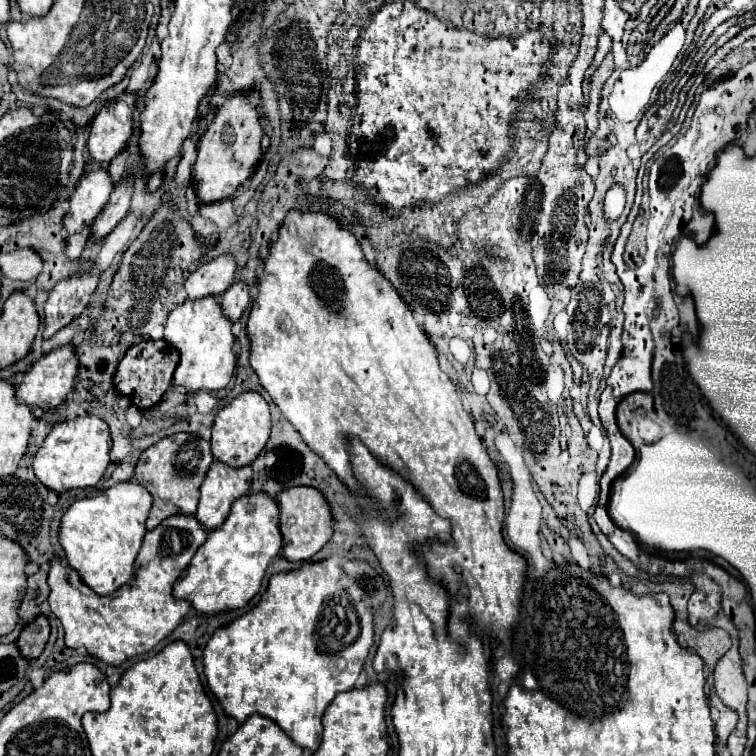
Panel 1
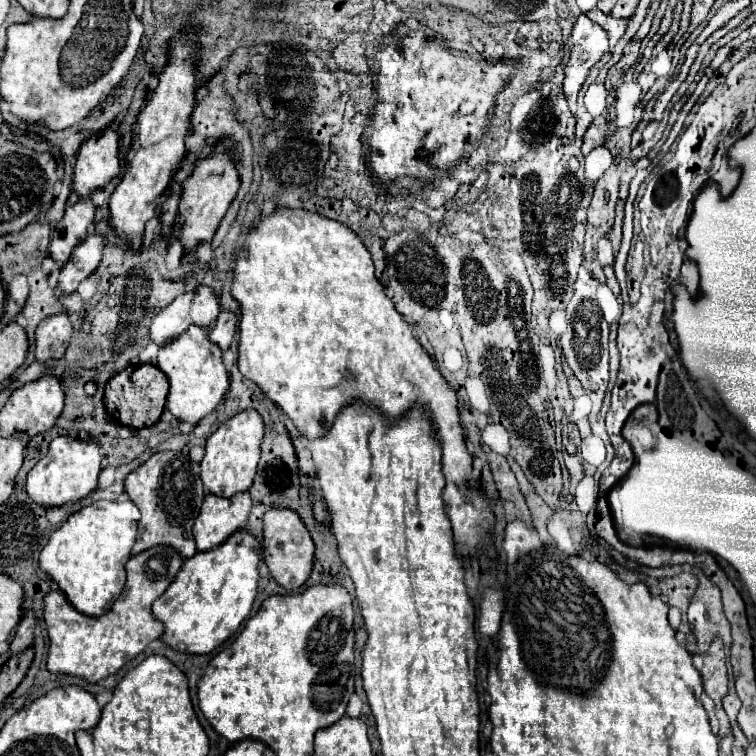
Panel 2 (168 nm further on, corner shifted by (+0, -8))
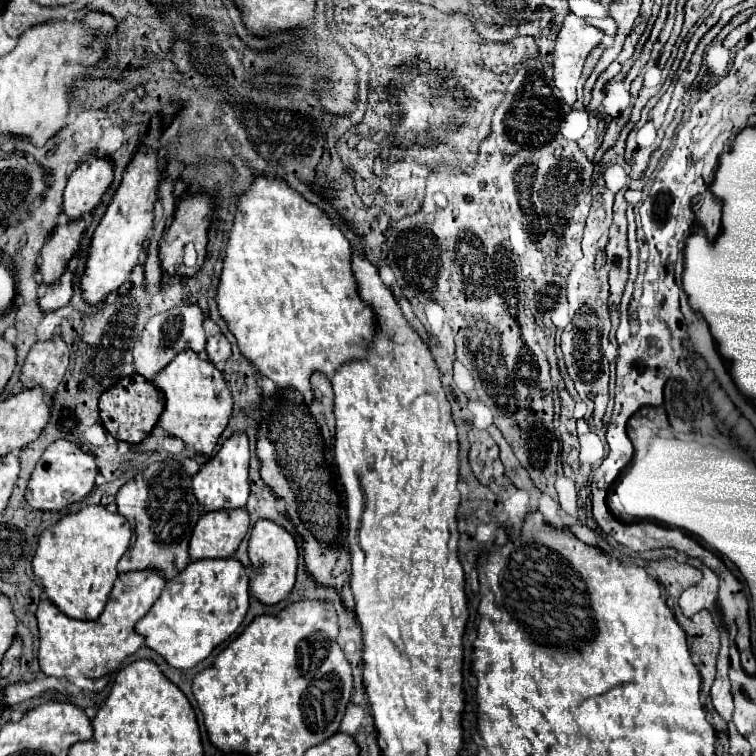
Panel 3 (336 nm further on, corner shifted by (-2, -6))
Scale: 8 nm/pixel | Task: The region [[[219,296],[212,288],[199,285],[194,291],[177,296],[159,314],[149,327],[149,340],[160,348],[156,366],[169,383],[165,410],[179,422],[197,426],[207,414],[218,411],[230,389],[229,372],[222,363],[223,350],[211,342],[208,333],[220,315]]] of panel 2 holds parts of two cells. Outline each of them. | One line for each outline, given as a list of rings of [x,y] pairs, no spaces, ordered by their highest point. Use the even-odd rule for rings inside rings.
[[[200,284],[194,291],[177,296],[154,316],[149,327],[149,340],[163,348],[192,325],[209,331],[220,311],[219,296],[209,286]]]
[[[190,326],[181,336],[160,348],[156,366],[166,375],[169,383],[165,410],[179,422],[197,426],[207,414],[218,411],[230,389],[229,372],[222,363],[223,350],[211,342],[209,331]]]

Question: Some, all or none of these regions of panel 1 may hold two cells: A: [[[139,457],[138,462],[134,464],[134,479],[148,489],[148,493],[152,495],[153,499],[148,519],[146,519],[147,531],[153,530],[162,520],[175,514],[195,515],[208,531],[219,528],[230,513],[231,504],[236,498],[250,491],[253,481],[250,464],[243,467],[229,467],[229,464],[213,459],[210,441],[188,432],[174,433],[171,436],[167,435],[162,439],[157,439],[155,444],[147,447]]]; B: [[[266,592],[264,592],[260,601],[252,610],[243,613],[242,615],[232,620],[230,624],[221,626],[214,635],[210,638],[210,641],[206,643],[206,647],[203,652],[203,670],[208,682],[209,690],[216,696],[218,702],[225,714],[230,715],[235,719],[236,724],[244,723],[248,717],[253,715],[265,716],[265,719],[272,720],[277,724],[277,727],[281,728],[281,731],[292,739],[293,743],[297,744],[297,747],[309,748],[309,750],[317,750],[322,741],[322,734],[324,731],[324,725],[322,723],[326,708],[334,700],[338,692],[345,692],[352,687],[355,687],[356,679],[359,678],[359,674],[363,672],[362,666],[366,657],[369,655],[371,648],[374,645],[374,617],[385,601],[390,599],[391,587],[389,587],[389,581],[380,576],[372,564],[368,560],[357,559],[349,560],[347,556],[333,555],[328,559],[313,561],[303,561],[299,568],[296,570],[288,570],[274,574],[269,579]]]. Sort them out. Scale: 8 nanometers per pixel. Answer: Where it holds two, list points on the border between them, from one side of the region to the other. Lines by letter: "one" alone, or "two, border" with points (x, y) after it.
A: two, border (213, 459), (198, 488), (199, 498), (195, 514)
B: one

